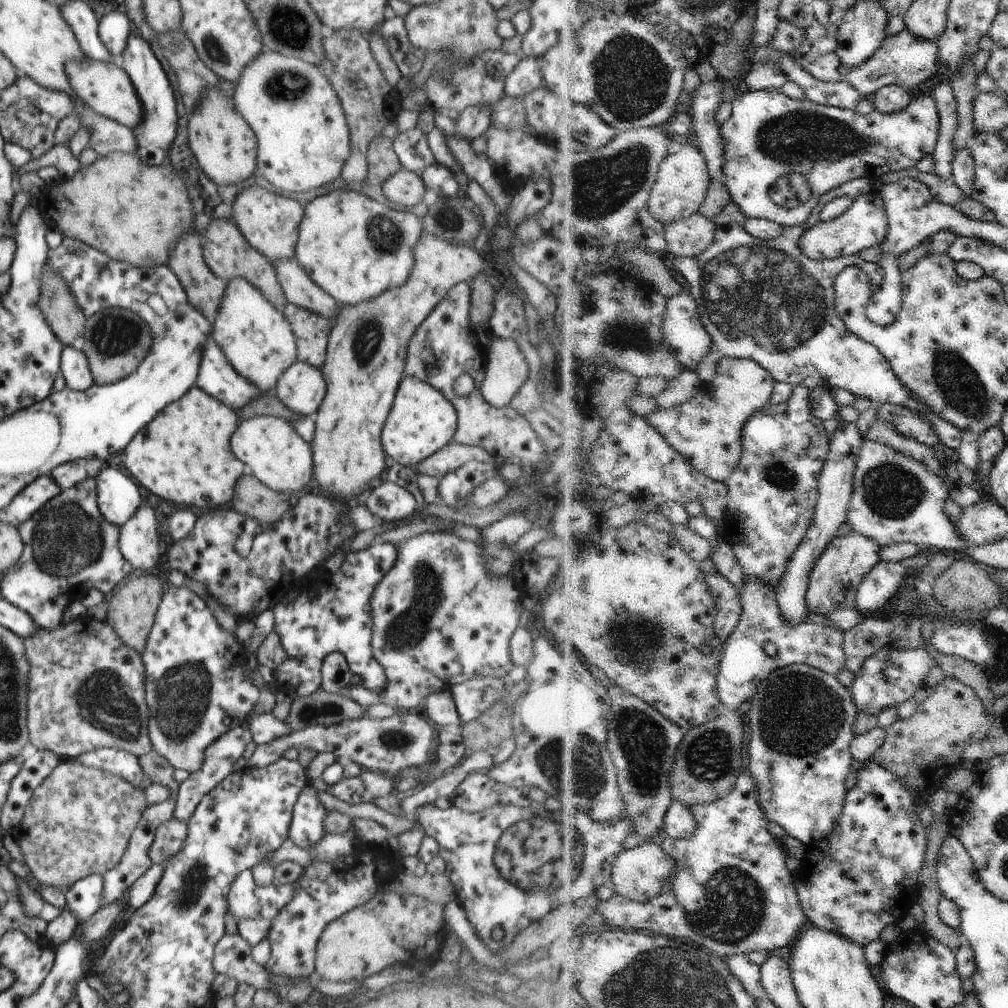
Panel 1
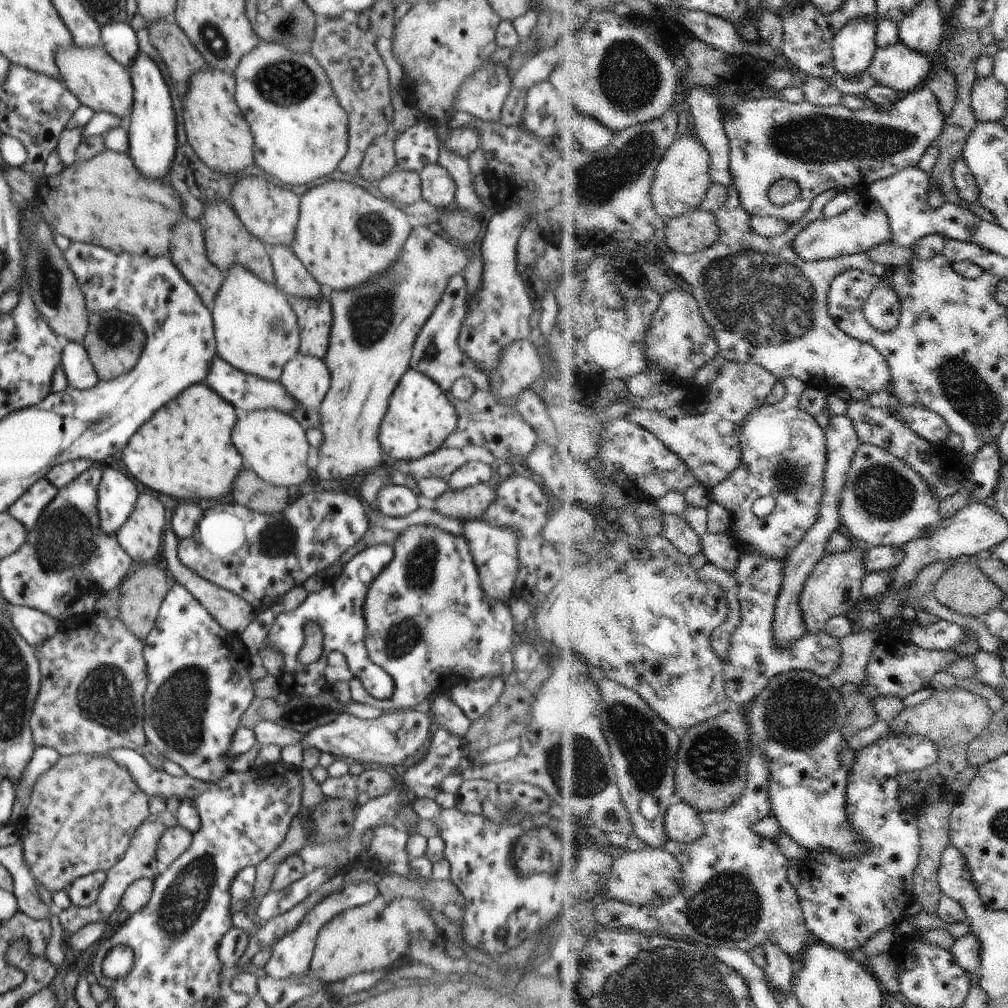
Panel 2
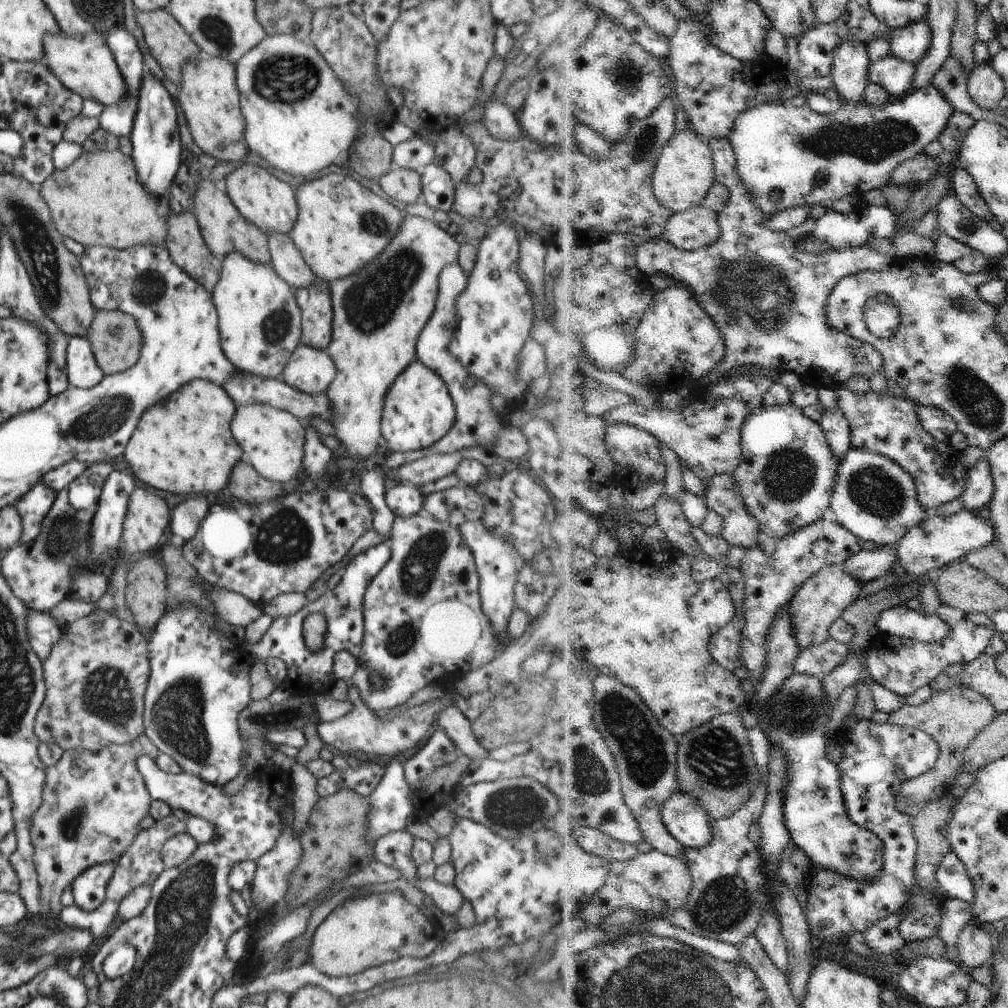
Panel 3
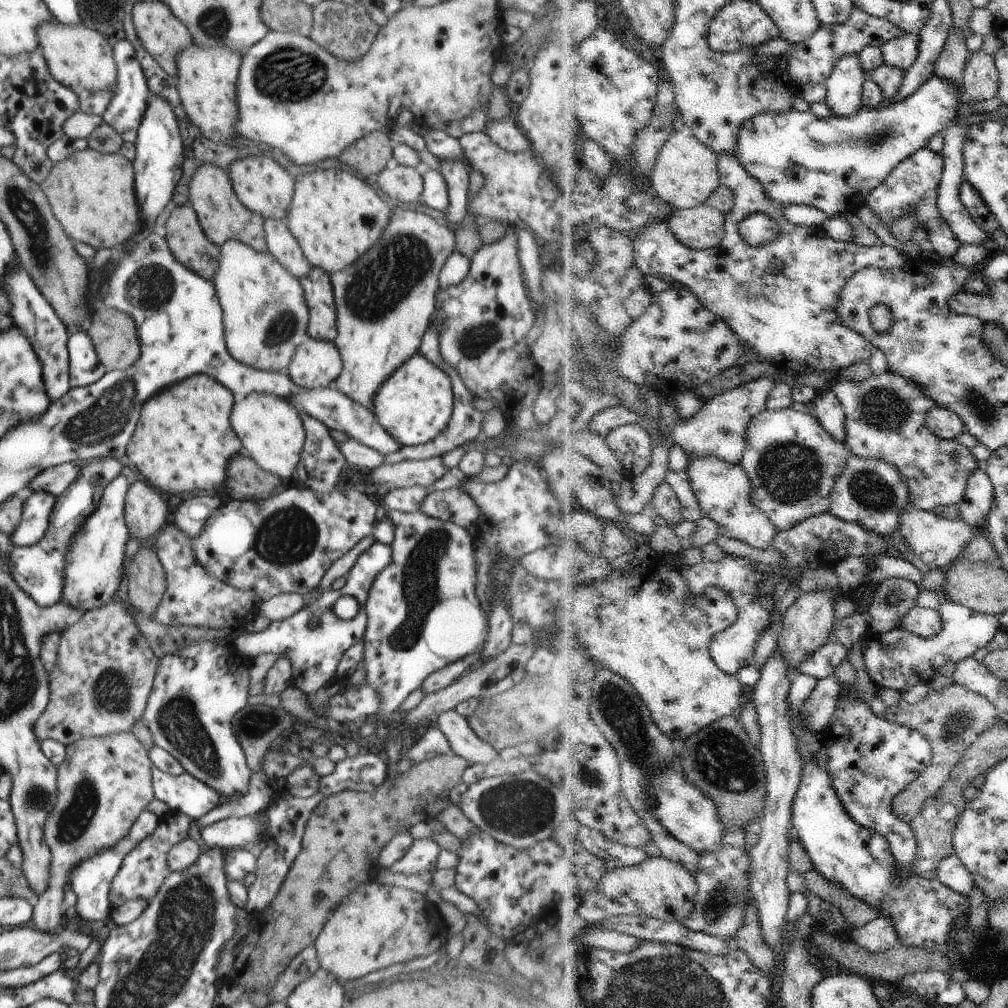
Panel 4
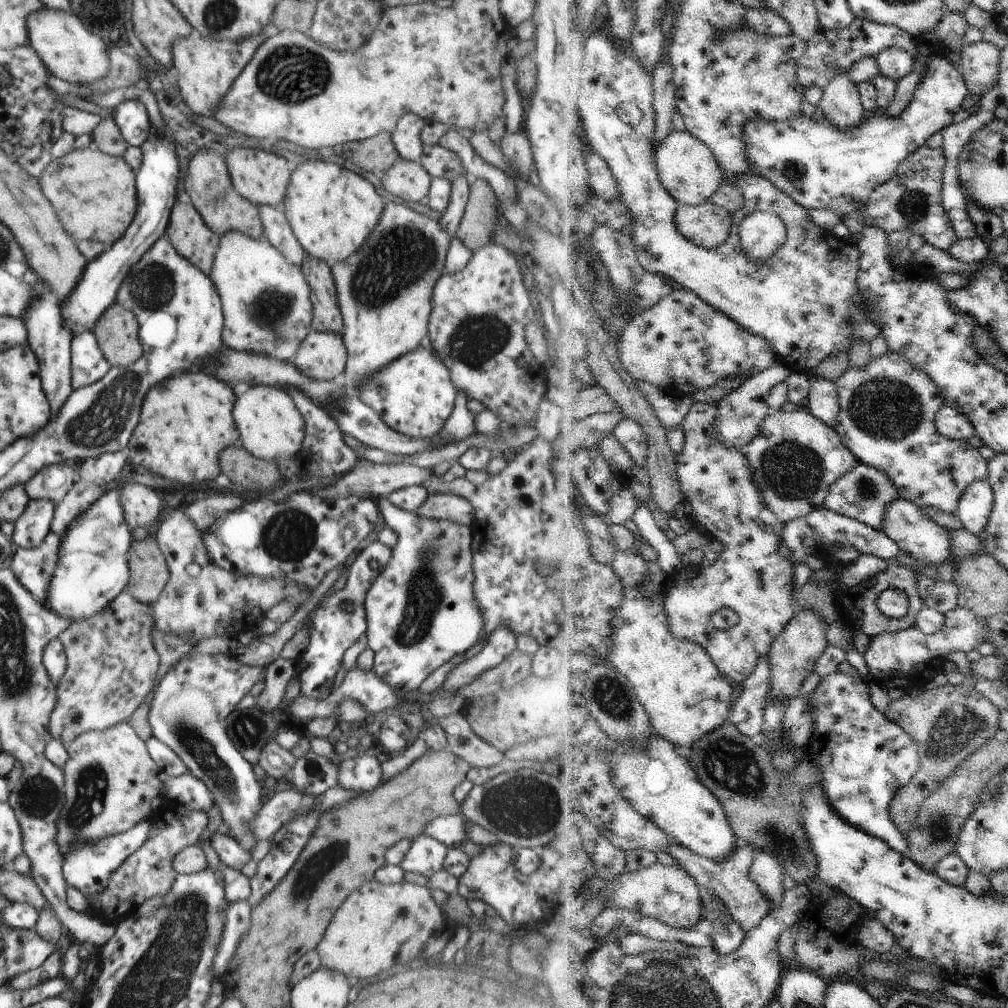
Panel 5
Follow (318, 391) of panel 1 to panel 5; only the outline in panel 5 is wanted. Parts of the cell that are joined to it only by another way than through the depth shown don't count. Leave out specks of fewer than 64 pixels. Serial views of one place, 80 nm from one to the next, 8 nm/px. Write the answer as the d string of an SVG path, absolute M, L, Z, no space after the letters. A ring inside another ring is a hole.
M313 329L298 344L293 364L316 381L339 380L344 372L346 350L340 334Z

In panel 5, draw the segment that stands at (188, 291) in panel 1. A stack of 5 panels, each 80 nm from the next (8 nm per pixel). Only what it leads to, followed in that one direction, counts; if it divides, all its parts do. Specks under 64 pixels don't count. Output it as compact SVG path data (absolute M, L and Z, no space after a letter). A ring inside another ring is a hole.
M190 202L173 203L165 235L178 255L209 274L219 236L207 228Z

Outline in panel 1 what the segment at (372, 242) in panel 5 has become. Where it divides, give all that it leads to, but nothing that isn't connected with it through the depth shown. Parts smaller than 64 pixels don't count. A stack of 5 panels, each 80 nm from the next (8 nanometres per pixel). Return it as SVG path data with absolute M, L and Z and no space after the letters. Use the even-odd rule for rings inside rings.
M427 233L413 245L412 257L412 270L401 286L383 291L380 295L362 303L354 305L337 303L336 319L328 334L325 358L320 368L326 391L313 416L314 433L313 440L309 444L313 456L312 477L319 486L329 490L329 497L335 497L345 504L367 487L373 487L371 480L375 480L385 467L383 463L385 453L380 443L380 432L391 408L397 385L403 377L406 350L414 330L425 320L451 286L458 282L470 282L479 271L485 270L482 266L483 259L471 246L445 242Z

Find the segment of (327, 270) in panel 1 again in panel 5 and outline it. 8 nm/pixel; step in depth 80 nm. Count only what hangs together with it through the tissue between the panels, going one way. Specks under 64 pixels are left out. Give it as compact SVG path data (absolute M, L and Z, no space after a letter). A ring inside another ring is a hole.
M311 156L311 158L313 160L301 162L301 164L295 166L295 170L291 171L281 207L305 254L326 262L331 268L335 263L345 262L348 256L364 243L364 240L376 225L384 203L375 192L373 185L361 176L352 171L349 172L348 169L345 170L345 168L333 164L333 162L321 162L321 160L315 162L315 156Z

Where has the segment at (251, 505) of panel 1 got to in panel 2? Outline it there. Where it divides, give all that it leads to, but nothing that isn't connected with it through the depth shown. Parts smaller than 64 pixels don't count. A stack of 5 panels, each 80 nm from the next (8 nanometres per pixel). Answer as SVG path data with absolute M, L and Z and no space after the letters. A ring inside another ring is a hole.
M241 468L233 479L230 493L232 502L252 511L273 514L284 509L292 492L261 480L251 469Z

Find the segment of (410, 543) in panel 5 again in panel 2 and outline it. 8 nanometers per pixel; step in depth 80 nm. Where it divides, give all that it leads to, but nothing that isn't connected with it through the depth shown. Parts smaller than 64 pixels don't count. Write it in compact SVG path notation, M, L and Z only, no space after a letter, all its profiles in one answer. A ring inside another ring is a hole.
M409 525L397 533L392 542L393 558L385 568L370 582L366 588L365 600L362 606L365 621L364 645L368 652L369 660L380 666L390 677L393 683L392 692L385 699L373 698L362 686L357 677L352 677L348 682L348 691L353 701L359 704L369 704L369 706L378 708L383 712L398 711L401 709L424 707L426 698L429 695L444 693L455 685L467 683L468 681L477 681L485 676L503 676L513 670L511 651L513 638L516 636L515 624L513 622L507 603L491 603L488 601L478 583L477 569L473 562L467 541L461 535L454 535L450 532L435 528L434 526Z

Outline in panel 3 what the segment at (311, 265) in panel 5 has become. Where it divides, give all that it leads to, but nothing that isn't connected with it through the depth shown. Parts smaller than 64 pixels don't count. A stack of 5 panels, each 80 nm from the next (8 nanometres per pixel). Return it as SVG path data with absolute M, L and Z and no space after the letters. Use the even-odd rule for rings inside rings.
M314 277L308 287L294 290L294 299L301 313L300 344L325 350L332 329L329 284Z

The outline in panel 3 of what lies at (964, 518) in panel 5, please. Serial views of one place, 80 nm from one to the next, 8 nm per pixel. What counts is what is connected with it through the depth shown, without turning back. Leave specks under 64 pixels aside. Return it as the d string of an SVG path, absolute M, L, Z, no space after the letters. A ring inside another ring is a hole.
M984 454L983 460L970 469L968 486L962 496L965 510L979 514L987 512L996 491L993 473L990 468L988 455Z

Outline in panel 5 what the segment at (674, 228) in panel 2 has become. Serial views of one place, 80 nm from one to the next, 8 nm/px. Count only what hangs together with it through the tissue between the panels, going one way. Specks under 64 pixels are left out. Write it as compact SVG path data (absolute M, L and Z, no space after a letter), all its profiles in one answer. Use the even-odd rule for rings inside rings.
M707 201L699 206L681 206L676 214L678 229L694 245L718 249L731 236L733 214Z

